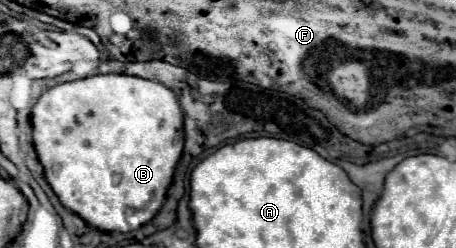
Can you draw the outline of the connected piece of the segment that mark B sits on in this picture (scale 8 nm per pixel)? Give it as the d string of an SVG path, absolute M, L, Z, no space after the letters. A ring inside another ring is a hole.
M99 74L99 76L89 76L89 78L81 78L81 80L73 80L73 82L63 82L63 84L57 84L41 94L41 98L37 100L37 104L33 108L31 122L33 122L33 146L37 150L39 162L45 168L45 178L47 178L49 186L57 194L59 202L65 208L79 214L87 224L95 226L101 232L131 232L131 230L137 230L143 224L147 224L159 212L159 208L165 200L167 188L171 186L173 172L175 172L175 166L181 158L183 142L185 142L183 112L179 108L177 96L167 86L163 86L161 82L153 82L153 80L145 80L145 78L137 78L137 76L127 76L127 74L105 74L105 76Z

